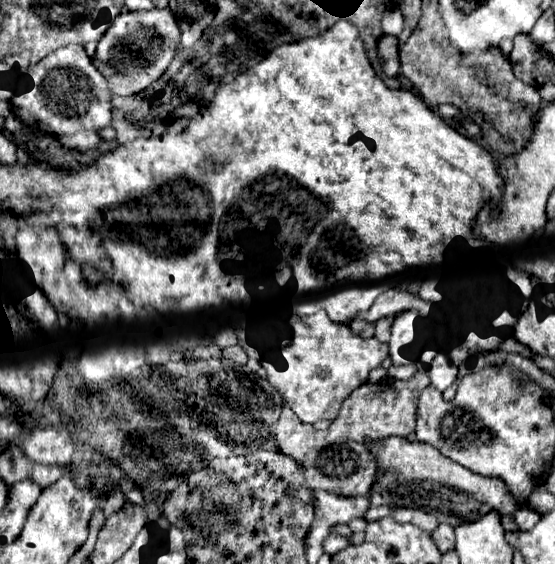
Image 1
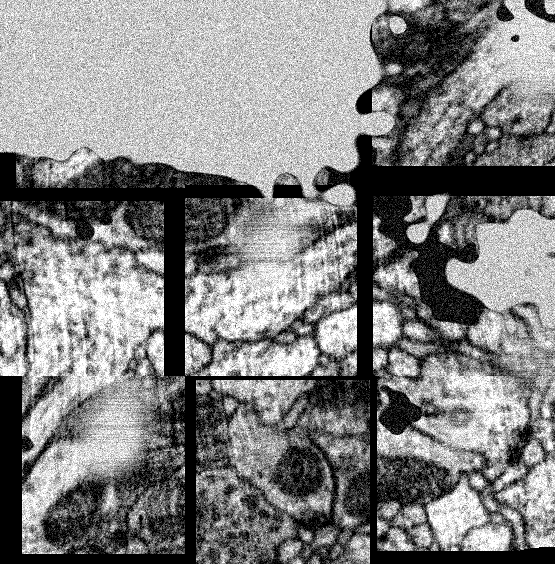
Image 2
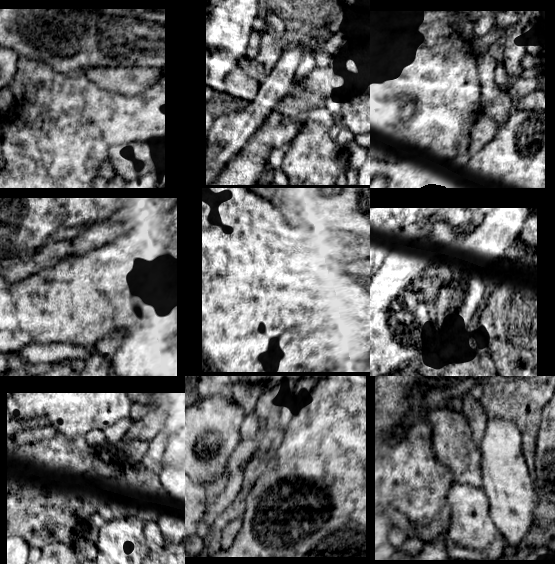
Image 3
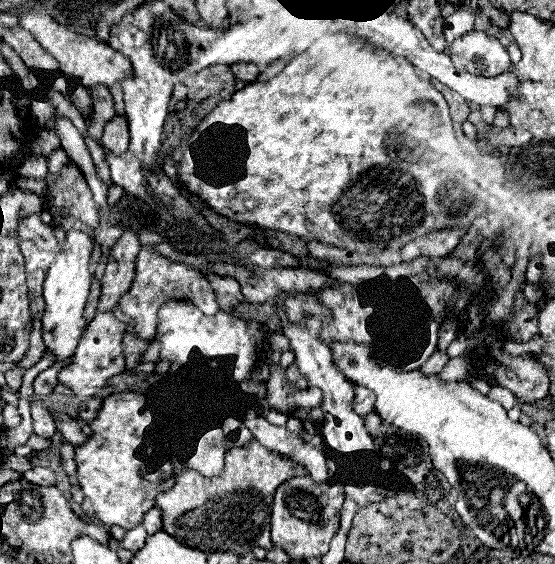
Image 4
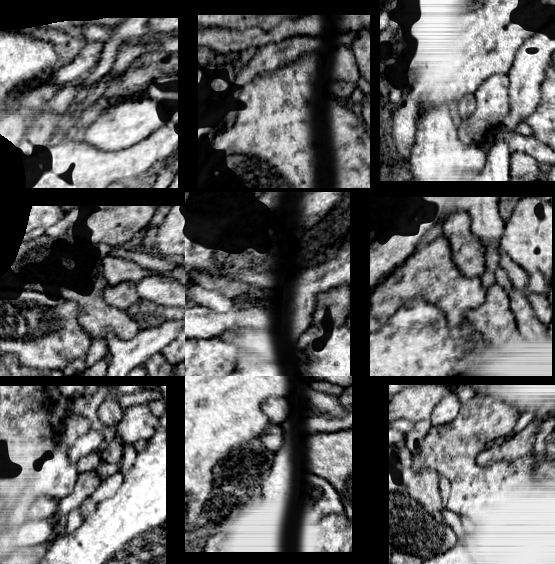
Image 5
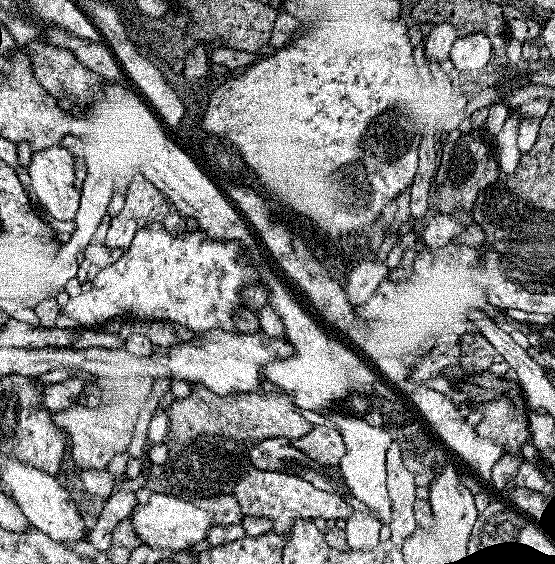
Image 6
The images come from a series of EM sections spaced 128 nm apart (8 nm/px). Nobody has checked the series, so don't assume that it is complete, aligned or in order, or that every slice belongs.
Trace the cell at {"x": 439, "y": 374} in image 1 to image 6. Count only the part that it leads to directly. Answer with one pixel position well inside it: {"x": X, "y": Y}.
{"x": 137, "y": 345}

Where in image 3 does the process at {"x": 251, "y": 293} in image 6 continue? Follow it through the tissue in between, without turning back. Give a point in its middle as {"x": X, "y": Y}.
{"x": 71, "y": 406}

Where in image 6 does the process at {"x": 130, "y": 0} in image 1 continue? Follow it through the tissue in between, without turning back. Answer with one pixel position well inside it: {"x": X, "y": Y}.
{"x": 441, "y": 40}

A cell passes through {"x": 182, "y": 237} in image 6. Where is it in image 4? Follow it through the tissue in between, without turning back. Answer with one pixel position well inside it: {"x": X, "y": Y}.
{"x": 224, "y": 342}

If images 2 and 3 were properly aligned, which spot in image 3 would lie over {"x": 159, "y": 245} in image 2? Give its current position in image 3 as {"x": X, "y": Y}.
{"x": 134, "y": 65}

